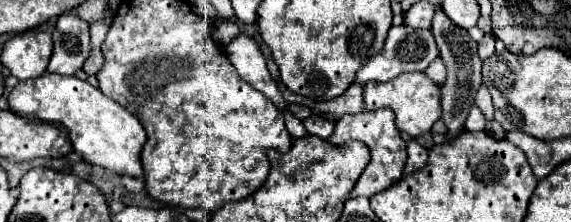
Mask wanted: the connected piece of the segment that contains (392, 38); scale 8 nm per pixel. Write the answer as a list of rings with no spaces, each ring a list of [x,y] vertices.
[[[391,26],[387,40],[383,44],[383,50],[375,54],[369,62],[365,62],[355,76],[355,82],[367,84],[367,82],[389,82],[395,76],[403,72],[423,72],[435,58],[439,56],[439,50],[435,46],[435,40],[431,38],[429,30],[411,30],[409,26]]]

